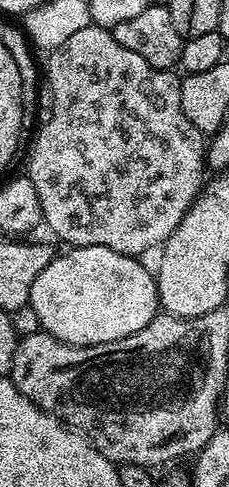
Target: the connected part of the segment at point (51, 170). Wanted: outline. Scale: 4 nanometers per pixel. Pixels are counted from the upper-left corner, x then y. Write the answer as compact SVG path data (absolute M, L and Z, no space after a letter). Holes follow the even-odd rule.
M89 26L77 30L71 38L90 42L88 64L92 72L88 72L84 84L78 86L78 82L68 82L68 88L62 90L62 52L56 54L56 58L45 57L44 64L52 64L52 68L44 68L44 84L47 89L56 88L56 120L49 115L43 119L42 129L34 136L30 161L24 172L39 195L42 224L50 227L51 234L59 236L66 246L108 246L108 250L138 258L149 248L165 245L166 239L174 233L176 226L180 226L184 214L197 200L204 187L202 175L208 172L208 140L203 132L192 126L192 122L188 122L188 114L184 114L184 106L180 106L182 82L177 75L173 76L173 71L154 68L144 62L140 54L120 46L109 28ZM82 112L96 112L96 116L80 118Z

